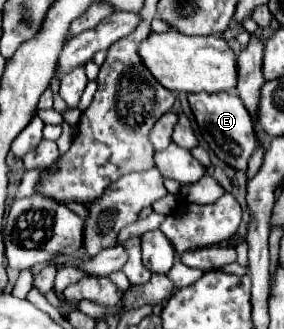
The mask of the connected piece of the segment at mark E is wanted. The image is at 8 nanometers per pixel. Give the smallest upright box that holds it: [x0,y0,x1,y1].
[187,92,257,170]

